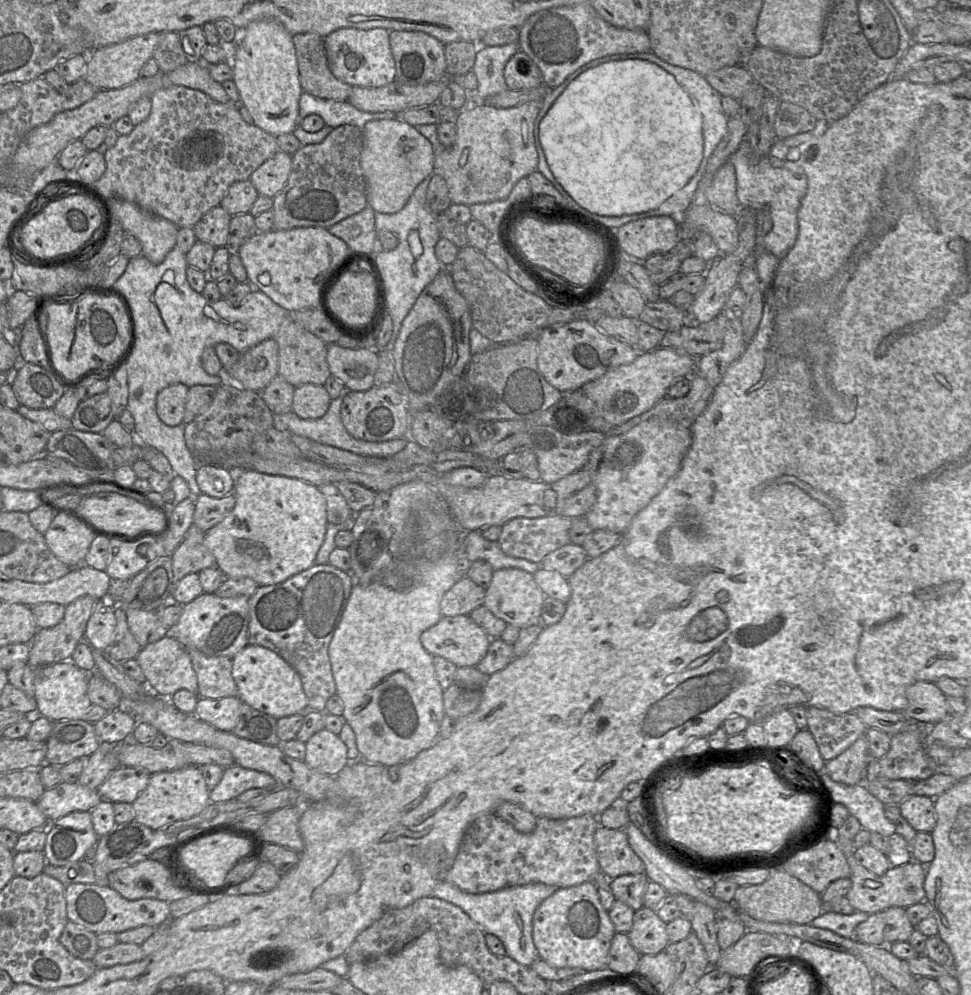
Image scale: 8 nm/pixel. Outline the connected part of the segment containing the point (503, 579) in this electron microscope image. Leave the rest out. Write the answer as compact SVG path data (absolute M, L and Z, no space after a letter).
M518 568L495 570L485 591L483 606L507 624L524 628L540 622L545 595L535 582L533 574Z

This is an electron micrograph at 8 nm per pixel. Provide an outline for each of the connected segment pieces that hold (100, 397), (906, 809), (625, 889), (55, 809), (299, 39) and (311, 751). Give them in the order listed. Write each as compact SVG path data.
M105 392L81 401L71 420L73 429L102 433L113 419L112 401Z
M913 795L899 804L902 817L917 832L931 833L936 825L934 798Z
M645 873L627 874L611 880L608 887L615 900L620 900L637 911L643 907L643 897L648 882Z
M60 782L46 789L36 803L47 819L54 821L75 811L91 811L101 800L97 790L78 782Z
M307 32L292 36L295 46L299 79L303 92L335 101L348 101L352 87L331 72L324 47L324 38Z
M322 729L305 742L305 763L312 769L336 776L347 764L347 747L337 734Z

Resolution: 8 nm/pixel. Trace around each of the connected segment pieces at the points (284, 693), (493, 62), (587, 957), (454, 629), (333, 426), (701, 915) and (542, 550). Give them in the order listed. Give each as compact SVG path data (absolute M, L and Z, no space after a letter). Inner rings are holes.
M252 644L246 645L232 658L232 676L237 685L238 698L243 703L246 703L249 706L251 706L252 708L254 708L260 712L266 713L266 714L276 718L277 720L282 717L287 717L287 716L295 715L295 714L304 715L306 713L306 711L311 711L311 710L308 710L308 701L307 701L305 692L303 690L302 681L301 681L299 674L283 658L281 658L278 654L276 654L272 650L269 650L268 648L265 648L263 646L258 646L258 645L252 645Z
M517 43L502 46L478 46L475 63L471 70L477 76L478 86L475 92L469 95L467 106L487 105L484 101L489 97L506 90L510 90L505 82L504 68L509 59L518 51L520 51L520 49Z
M594 882L558 888L540 903L533 914L532 937L539 959L556 968L581 968L590 972L607 967L607 956L615 933Z
M457 615L443 616L421 634L420 641L432 656L441 656L461 668L476 667L487 654L491 639L468 615Z
M343 395L332 399L326 414L318 419L302 419L292 411L275 416L278 417L278 426L286 431L307 437L321 444L333 446L362 456L391 457L406 447L408 442L406 438L391 439L383 442L369 442L351 436L341 420L342 402Z
M695 902L694 914L690 918L692 931L697 935L707 954L711 966L716 965L722 950L717 940L716 913L711 907Z
M564 516L514 518L501 526L502 530L497 542L501 550L510 557L540 563L550 552L570 544L569 530L573 521L572 519L576 518Z

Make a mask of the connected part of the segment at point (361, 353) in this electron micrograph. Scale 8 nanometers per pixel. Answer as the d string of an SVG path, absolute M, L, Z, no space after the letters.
M327 344L327 363L331 375L338 378L349 391L366 391L374 386L374 375L378 368L378 353L372 347L344 348Z

